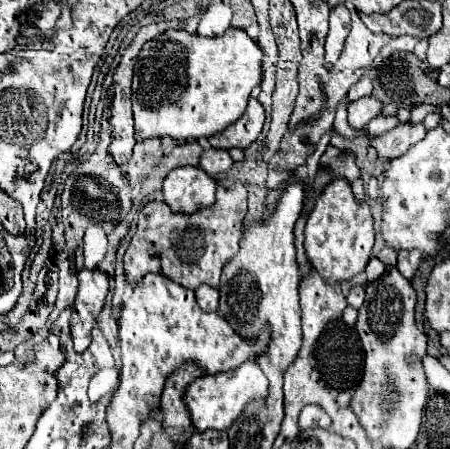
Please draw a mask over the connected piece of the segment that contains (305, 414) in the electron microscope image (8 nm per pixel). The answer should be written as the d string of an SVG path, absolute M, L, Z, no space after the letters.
M306 406L300 414L300 428L330 428L330 418L318 406Z

